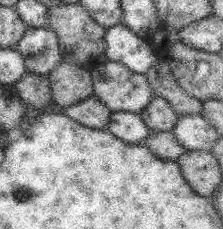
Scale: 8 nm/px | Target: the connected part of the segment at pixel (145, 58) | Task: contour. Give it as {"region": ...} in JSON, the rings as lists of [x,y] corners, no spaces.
{"region":[[[123,24],[106,29],[104,41],[108,60],[121,63],[131,72],[144,75],[158,61],[156,48],[148,39],[139,38]]]}

